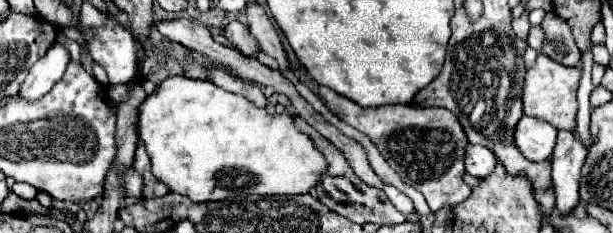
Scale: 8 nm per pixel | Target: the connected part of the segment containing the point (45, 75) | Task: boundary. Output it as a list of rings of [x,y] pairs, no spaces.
[[[59,42],[53,44],[49,52],[41,60],[37,60],[37,64],[33,64],[33,68],[29,70],[25,82],[21,84],[19,96],[23,100],[39,100],[41,96],[45,96],[53,88],[53,84],[61,80],[69,62],[71,62],[69,50]]]

